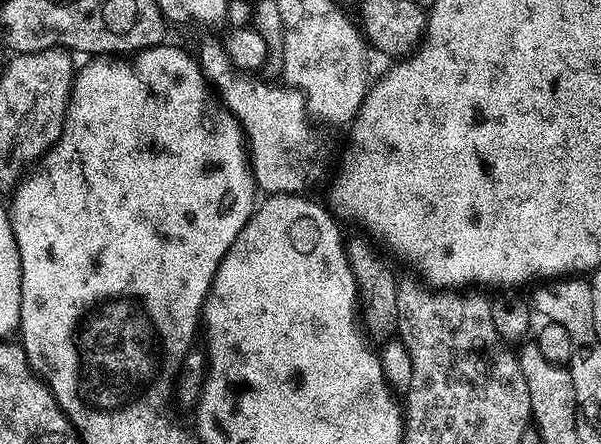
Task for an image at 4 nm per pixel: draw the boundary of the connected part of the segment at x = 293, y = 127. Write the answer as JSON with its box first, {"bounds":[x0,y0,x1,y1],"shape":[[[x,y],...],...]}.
{"bounds":[217,74,329,196],"shape":[[[257,74],[232,75],[223,77],[217,88],[222,102],[237,115],[236,123],[247,141],[247,155],[258,189],[275,196],[308,193],[308,188],[315,187],[329,168],[329,140],[311,119],[305,107],[305,93],[281,82],[268,84]]]}

